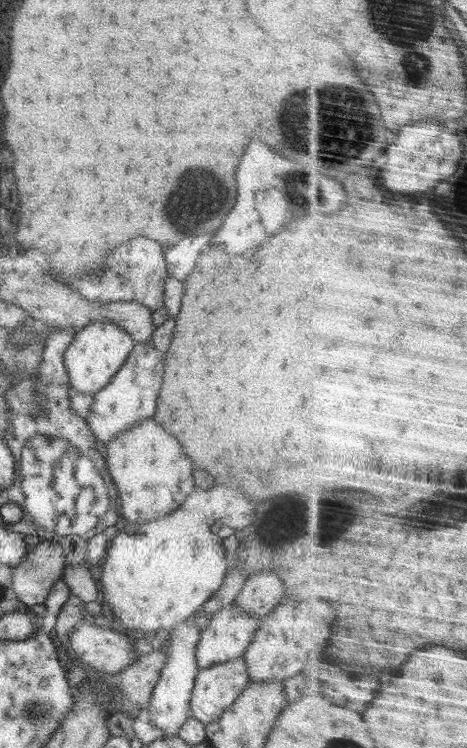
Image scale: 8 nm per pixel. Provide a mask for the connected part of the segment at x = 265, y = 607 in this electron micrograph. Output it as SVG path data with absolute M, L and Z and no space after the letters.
M261 572L248 576L245 586L234 604L240 605L253 618L262 620L276 605L284 602L286 586L274 572Z

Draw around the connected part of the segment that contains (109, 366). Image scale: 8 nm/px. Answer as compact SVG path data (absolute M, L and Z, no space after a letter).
M94 321L76 331L74 340L64 352L64 363L72 392L90 393L102 390L117 370L125 364L135 340L122 327L106 321Z

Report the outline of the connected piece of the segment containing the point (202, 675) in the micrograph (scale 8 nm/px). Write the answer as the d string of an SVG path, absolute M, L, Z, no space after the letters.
M243 656L199 669L191 695L191 716L204 724L217 721L248 683L250 675Z

